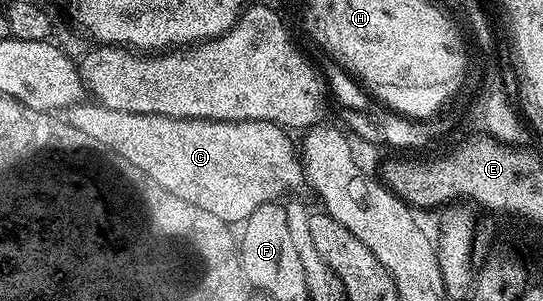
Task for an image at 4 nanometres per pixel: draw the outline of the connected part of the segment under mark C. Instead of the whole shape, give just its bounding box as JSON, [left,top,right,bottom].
[66,103,305,223]

